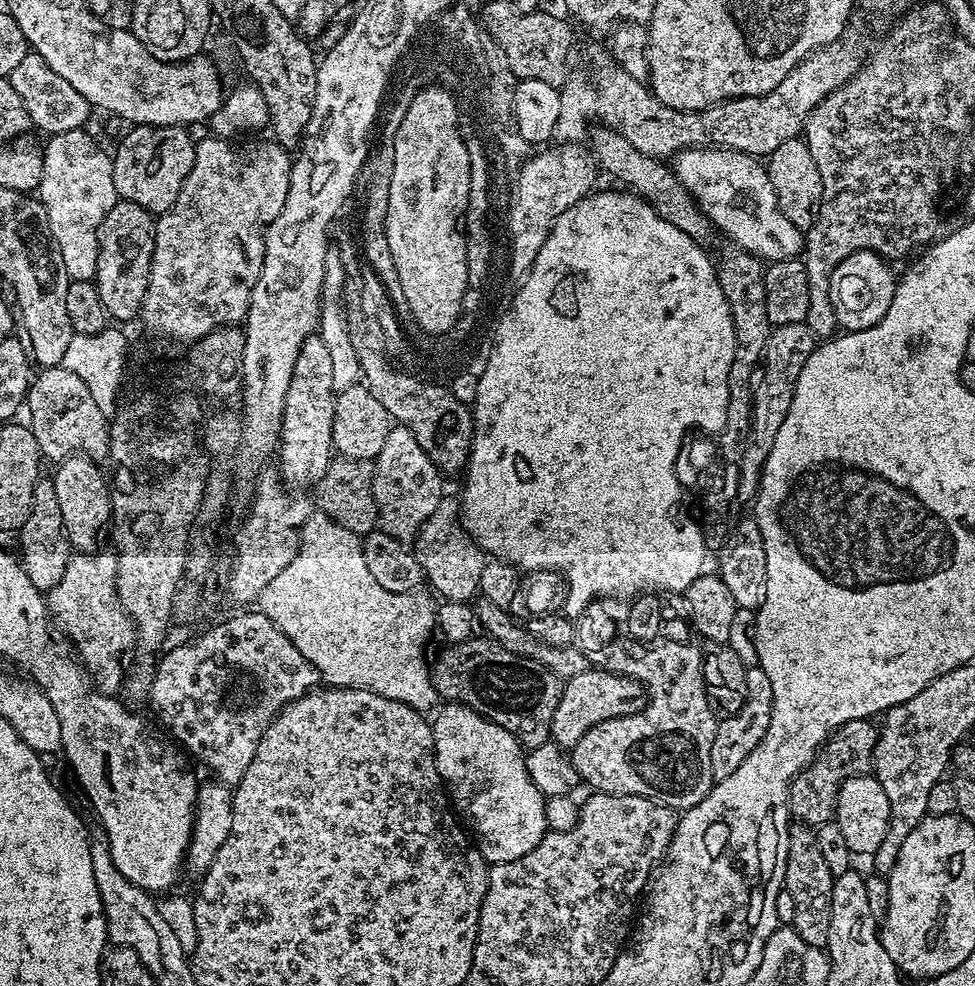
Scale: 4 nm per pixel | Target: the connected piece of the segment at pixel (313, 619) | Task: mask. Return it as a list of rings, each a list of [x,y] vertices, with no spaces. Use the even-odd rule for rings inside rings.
[[[316,510],[300,527],[298,554],[294,554],[290,566],[286,566],[286,570],[277,574],[274,582],[262,590],[258,608],[268,615],[278,630],[282,630],[282,634],[286,634],[286,638],[290,638],[290,642],[294,642],[294,646],[298,646],[298,650],[302,650],[302,658],[309,660],[319,670],[325,685],[365,688],[374,694],[382,694],[382,698],[425,710],[435,709],[438,704],[430,664],[424,661],[424,643],[428,635],[433,635],[436,627],[437,605],[432,604],[431,595],[423,596],[422,593],[420,590],[391,593],[378,586],[366,566],[361,537],[346,530],[346,526],[338,526],[338,522]]]

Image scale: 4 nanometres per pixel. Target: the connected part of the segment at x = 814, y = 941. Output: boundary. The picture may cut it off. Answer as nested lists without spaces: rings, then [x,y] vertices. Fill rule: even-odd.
[[[793,823],[788,829],[788,857],[782,888],[794,898],[794,922],[790,927],[799,934],[802,942],[810,942],[810,946],[815,948],[828,947],[833,879],[830,866],[826,866],[822,850],[818,847],[816,828]]]

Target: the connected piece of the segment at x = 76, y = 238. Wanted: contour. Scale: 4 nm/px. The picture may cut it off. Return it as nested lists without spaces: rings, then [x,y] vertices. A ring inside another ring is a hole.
[[[84,128],[57,132],[47,140],[43,145],[44,173],[38,199],[48,215],[48,229],[62,254],[69,280],[95,281],[102,218],[118,199],[109,149],[104,149]]]

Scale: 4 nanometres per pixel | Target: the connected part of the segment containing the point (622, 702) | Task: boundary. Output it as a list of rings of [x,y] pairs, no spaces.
[[[590,666],[582,674],[574,674],[574,678],[563,681],[563,686],[562,698],[558,698],[558,706],[554,706],[550,722],[551,743],[557,744],[562,750],[570,750],[576,745],[588,728],[610,718],[642,712],[646,703],[645,686],[639,681],[603,668]]]

